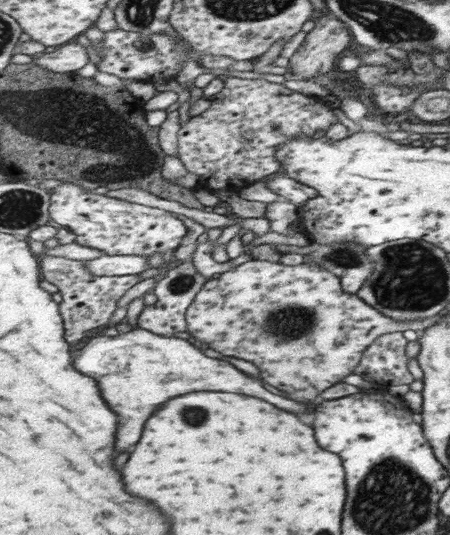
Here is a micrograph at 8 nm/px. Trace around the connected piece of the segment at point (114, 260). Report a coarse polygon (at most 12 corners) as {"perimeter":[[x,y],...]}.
{"perimeter":[[109,255],[86,261],[94,273],[128,276],[151,267],[149,256]]}

